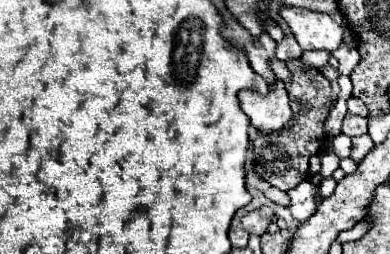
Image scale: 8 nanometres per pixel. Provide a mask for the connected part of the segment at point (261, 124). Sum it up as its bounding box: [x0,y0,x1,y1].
[238,79,292,131]

